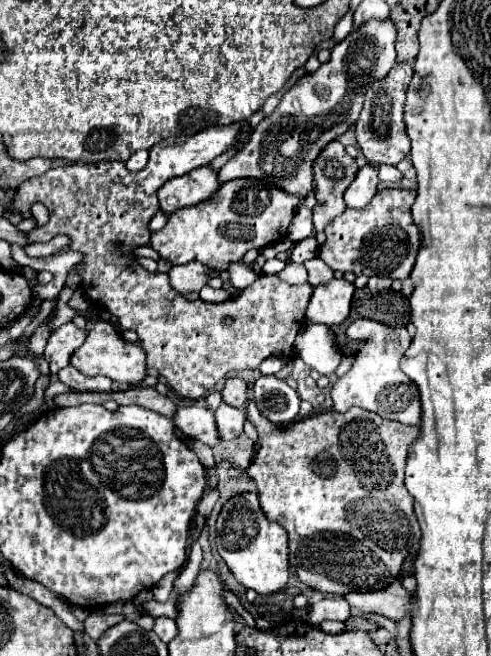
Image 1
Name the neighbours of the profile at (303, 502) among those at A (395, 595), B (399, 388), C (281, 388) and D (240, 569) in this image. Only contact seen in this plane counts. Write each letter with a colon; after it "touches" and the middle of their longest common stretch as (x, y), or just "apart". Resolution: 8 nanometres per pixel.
A: touches (370, 590)
B: touches (377, 414)
C: touches (266, 418)
D: touches (266, 515)

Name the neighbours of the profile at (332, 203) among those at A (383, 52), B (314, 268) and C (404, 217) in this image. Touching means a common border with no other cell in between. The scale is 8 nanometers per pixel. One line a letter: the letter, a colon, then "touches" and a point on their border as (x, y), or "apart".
A: touches (314, 161)
B: apart
C: touches (334, 218)

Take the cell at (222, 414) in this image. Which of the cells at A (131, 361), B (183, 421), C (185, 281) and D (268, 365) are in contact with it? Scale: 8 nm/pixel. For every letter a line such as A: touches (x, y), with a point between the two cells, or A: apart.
A: apart
B: touches (216, 426)
C: apart
D: apart

